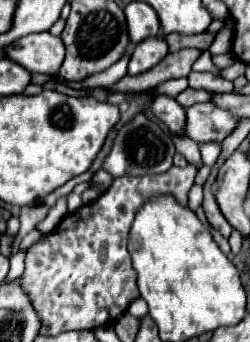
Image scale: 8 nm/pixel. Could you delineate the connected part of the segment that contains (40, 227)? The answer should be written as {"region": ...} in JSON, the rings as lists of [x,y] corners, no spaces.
{"region":[[[61,197],[57,203],[55,203],[55,207],[47,213],[47,217],[41,221],[41,223],[37,223],[37,231],[39,233],[47,233],[47,231],[51,231],[51,227],[57,227],[59,225],[59,221],[65,217],[65,203],[67,201],[67,197]]]}

